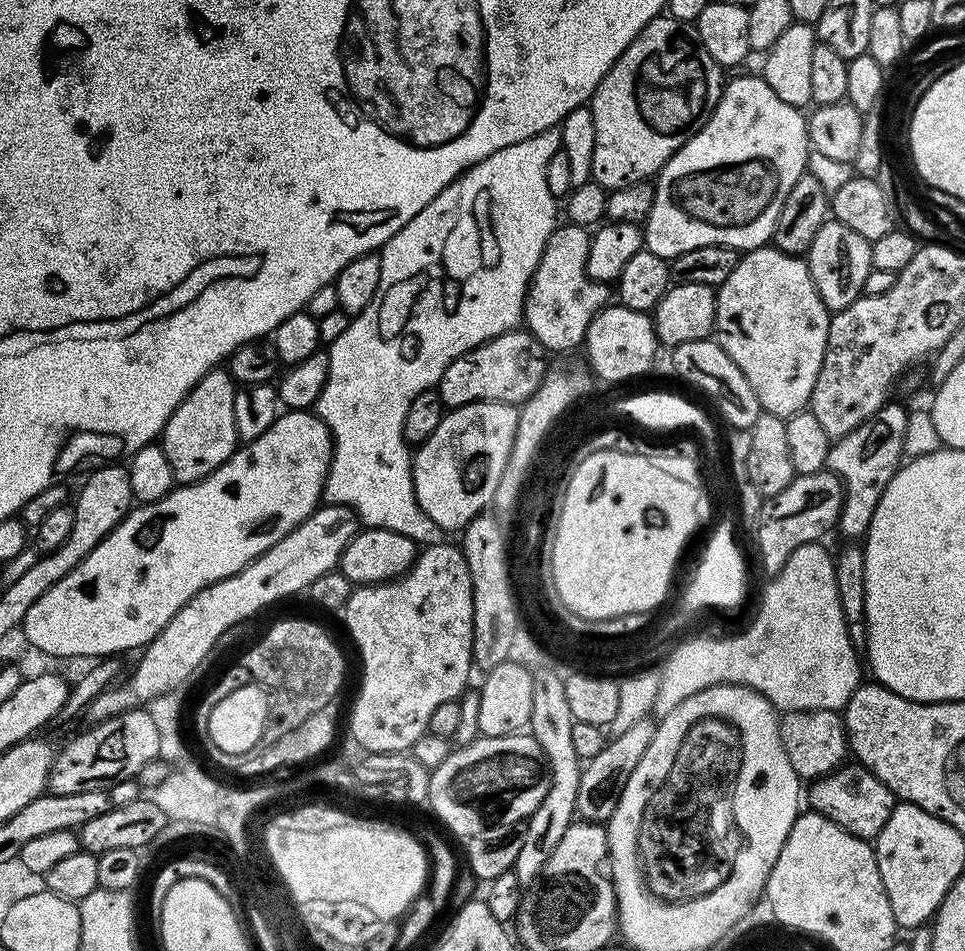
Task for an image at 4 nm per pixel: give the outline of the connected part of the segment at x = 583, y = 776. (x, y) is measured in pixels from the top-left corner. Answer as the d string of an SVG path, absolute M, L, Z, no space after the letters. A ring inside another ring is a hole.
M649 718L634 722L623 734L612 736L594 758L590 758L580 769L578 794L576 795L576 814L581 820L592 824L604 824L614 814L614 806L618 806L620 791L626 786L630 774L634 774L634 766L642 762L642 754L646 754L646 746L654 742L657 721Z

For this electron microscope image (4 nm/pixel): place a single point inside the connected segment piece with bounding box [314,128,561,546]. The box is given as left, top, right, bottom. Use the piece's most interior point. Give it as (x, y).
(454, 277)

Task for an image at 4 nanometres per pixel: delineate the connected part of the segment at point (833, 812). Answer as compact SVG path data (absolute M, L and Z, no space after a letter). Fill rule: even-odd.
M848 762L835 768L830 774L811 781L806 792L806 800L810 803L811 811L820 812L830 818L842 830L854 834L860 840L875 841L877 834L886 826L890 814L898 803L896 795L883 784L868 768L859 762Z

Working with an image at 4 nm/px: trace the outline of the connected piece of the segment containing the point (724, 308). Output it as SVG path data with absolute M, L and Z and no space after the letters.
M765 246L755 248L752 252L743 253L738 266L734 266L734 274L730 274L730 278L726 278L726 282L720 285L716 294L716 327L714 329L714 339L717 344L722 346L722 350L726 350L726 354L730 354L734 366L738 366L738 370L742 370L742 374L746 374L746 382L750 382L750 386L758 398L761 409L770 414L778 414L787 418L805 411L809 407L812 391L814 390L814 382L818 382L818 370L822 370L822 358L826 354L829 319L829 310L822 302L822 298L814 286L814 278L810 278L807 259L799 256L791 256L774 246Z

